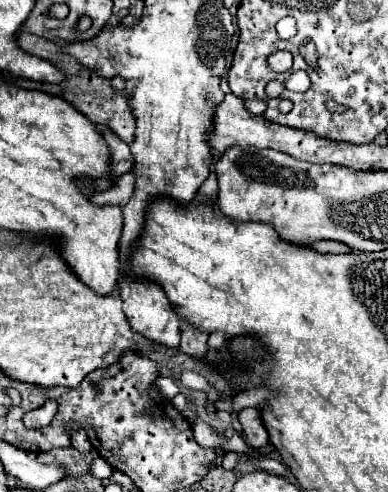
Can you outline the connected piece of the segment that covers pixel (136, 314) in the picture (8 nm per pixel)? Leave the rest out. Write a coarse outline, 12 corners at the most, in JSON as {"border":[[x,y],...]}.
{"border":[[122,277],[132,331],[162,347],[180,345],[180,317],[156,283]]}

